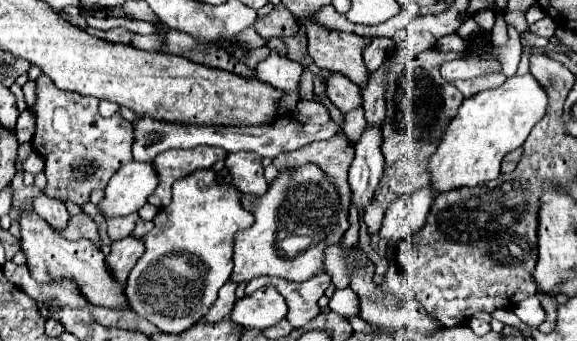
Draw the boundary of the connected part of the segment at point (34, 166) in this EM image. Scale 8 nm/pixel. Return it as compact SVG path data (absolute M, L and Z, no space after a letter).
M32 152L23 163L23 169L36 176L39 172L44 171L44 160L37 152Z

